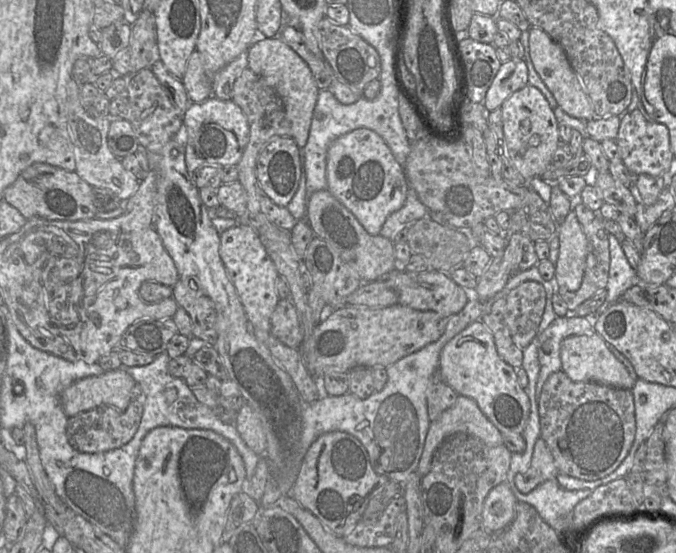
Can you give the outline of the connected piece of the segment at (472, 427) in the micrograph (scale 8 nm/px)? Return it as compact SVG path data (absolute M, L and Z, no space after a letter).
M459 395L455 403L431 421L417 472L426 475L431 469L433 454L447 437L457 434L473 436L488 446L503 445L503 434L482 413L476 402Z

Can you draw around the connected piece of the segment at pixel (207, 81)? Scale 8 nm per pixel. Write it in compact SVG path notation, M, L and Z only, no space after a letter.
M194 51L187 62L182 78L191 103L201 103L212 96L212 80L207 76L201 54Z

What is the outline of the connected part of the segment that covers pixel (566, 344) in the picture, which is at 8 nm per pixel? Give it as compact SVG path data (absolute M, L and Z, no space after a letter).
M598 334L570 336L560 345L561 371L575 382L595 382L605 386L631 390L637 379L633 379L627 368L612 352L610 346Z

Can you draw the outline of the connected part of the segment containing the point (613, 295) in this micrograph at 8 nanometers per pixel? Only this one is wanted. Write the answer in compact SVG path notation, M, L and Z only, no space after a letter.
M609 235L610 267L606 286L608 307L618 302L622 295L631 287L639 284L635 270L629 264L620 242Z

